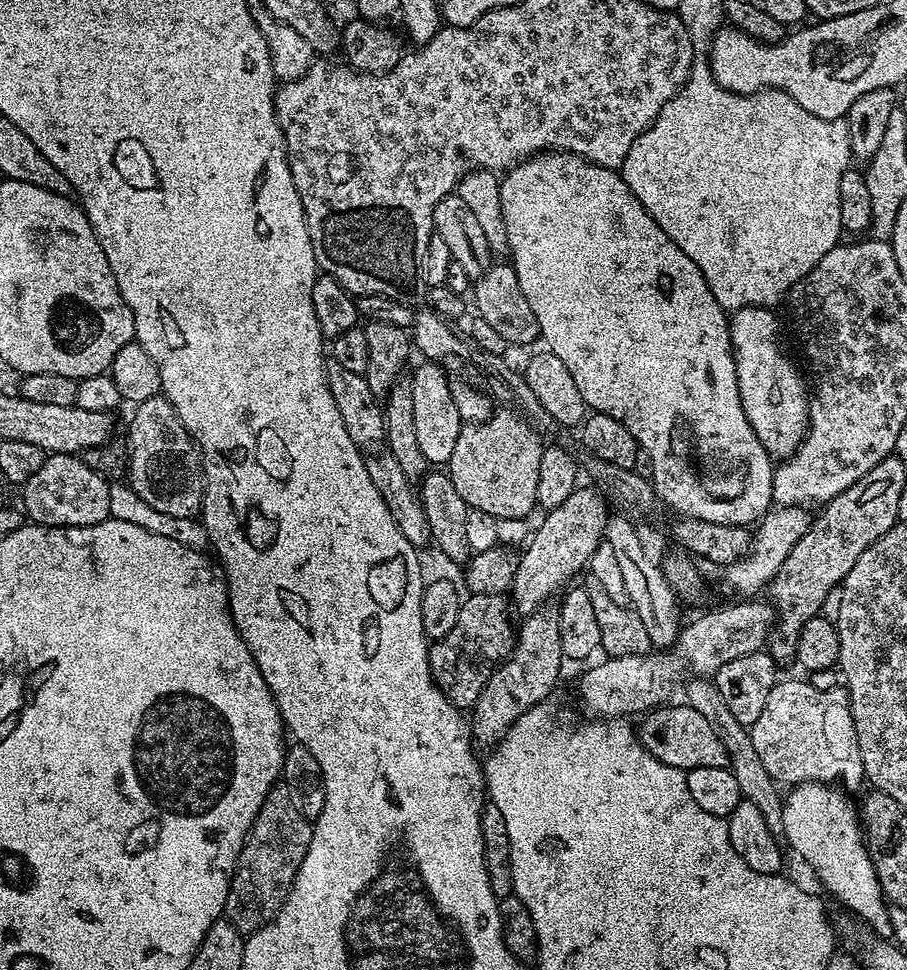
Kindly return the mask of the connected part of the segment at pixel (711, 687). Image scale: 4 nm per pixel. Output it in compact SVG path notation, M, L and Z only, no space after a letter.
M695 679L689 682L683 699L694 710L698 710L698 714L702 714L702 718L706 718L706 722L710 722L710 726L714 726L714 732L718 734L718 738L722 738L722 746L726 746L728 751L728 763L734 778L738 778L741 797L754 802L758 806L758 810L762 810L763 816L766 817L766 826L770 826L770 830L778 838L783 837L782 792L776 781L770 778L770 774L766 774L766 766L762 766L762 758L758 758L758 750L754 750L751 731L742 722L738 722L738 718L734 718L734 714L730 714L722 694L718 694L716 685L711 679Z

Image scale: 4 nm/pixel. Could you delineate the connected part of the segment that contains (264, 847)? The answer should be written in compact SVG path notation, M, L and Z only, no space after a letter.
M277 782L266 794L266 802L262 802L262 810L258 810L248 837L244 840L230 882L230 890L226 894L224 916L242 934L257 932L259 928L266 926L274 919L278 910L282 910L288 897L288 891L292 888L294 878L306 858L306 850L310 850L312 825L313 821L307 820L302 814L302 810L298 810L298 806L294 806L294 798L290 794L287 784Z

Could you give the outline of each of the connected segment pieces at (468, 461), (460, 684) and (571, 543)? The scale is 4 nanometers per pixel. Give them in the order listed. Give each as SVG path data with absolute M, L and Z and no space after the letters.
M496 410L486 422L464 424L458 434L458 442L454 446L454 454L450 454L446 465L448 477L454 482L458 494L462 494L469 509L484 510L496 516L497 520L531 517L532 508L537 507L538 469L542 467L542 454L546 447L545 441L540 441L539 434L523 420L524 416L519 411L511 411Z
M499 592L469 595L461 603L454 630L429 647L432 680L454 707L471 709L492 676L492 671L511 654L516 644L517 629L514 624L512 628L512 616L508 608L510 610L509 597Z
M584 485L578 486L574 491L571 492L570 496L566 498L564 502L562 502L561 506L556 506L552 509L549 509L544 514L545 517L543 518L540 526L537 528L537 530L535 527L533 534L529 537L526 547L522 550L525 551L524 552L521 551L521 554L519 555L519 558L517 559L516 563L515 578L512 579L512 587L510 589L513 598L512 600L513 605L515 606L515 609L517 606L517 608L522 612L521 615L524 616L531 615L538 609L538 607L541 604L547 603L552 597L554 597L552 595L554 595L557 591L558 594L570 582L568 580L572 576L576 575L583 568L583 566L585 569L585 566L591 561L594 551L597 550L598 546L604 542L604 530L605 526L608 524L608 521L610 519L610 511L608 512L608 508L604 500L605 495L601 491L598 491L595 487L592 488L588 486L584 487Z

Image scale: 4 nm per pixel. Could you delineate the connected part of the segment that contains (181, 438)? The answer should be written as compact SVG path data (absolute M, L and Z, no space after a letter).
M162 394L154 398L146 398L141 404L135 405L134 411L136 413L132 416L132 425L128 428L128 436L126 435L128 446L128 474L126 483L128 487L134 490L134 494L138 494L138 498L142 498L142 502L146 502L146 506L154 506L154 510L159 510L161 514L170 514L170 518L195 517L201 511L204 502L204 465L200 463L200 450L196 447L191 434L181 426L174 406Z

